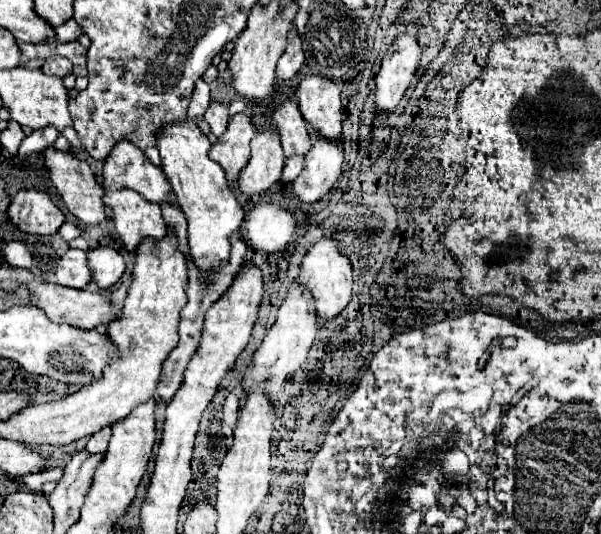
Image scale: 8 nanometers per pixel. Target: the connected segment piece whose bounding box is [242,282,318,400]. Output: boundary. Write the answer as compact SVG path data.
M292 282L292 286L288 288L288 296L284 298L282 306L278 308L276 314L276 322L268 328L260 348L254 352L254 362L242 382L242 388L248 392L250 386L254 382L262 382L262 380L270 380L270 384L266 386L266 392L272 400L276 400L278 390L282 386L282 382L294 374L294 370L300 368L300 364L306 360L306 354L314 342L316 336L316 310L314 310L314 300L310 298L310 294L306 294L306 290L302 290L302 286L298 286L298 282Z

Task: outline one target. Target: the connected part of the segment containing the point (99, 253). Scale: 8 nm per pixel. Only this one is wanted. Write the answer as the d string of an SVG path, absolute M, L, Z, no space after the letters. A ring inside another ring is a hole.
M100 246L88 252L88 268L92 272L92 278L100 286L100 290L112 288L122 274L126 272L124 258L120 256L118 250L110 246Z

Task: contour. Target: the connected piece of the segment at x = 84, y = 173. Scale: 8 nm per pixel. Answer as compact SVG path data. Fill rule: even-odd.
M48 148L44 152L44 158L46 158L46 166L50 170L50 178L54 182L54 186L58 188L66 208L82 222L82 224L88 224L88 226L96 226L100 224L102 220L106 220L106 208L104 208L104 202L102 202L102 194L104 194L104 188L96 182L96 176L94 172L90 170L90 166L84 162L84 160L76 160L74 156L70 156L68 152L58 152L54 148Z

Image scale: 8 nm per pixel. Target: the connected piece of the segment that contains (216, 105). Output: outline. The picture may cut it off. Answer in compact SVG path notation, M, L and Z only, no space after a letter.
M210 102L208 110L206 110L206 122L210 124L210 130L216 138L220 138L228 126L228 120L230 120L230 114L228 114L228 104L226 102Z

